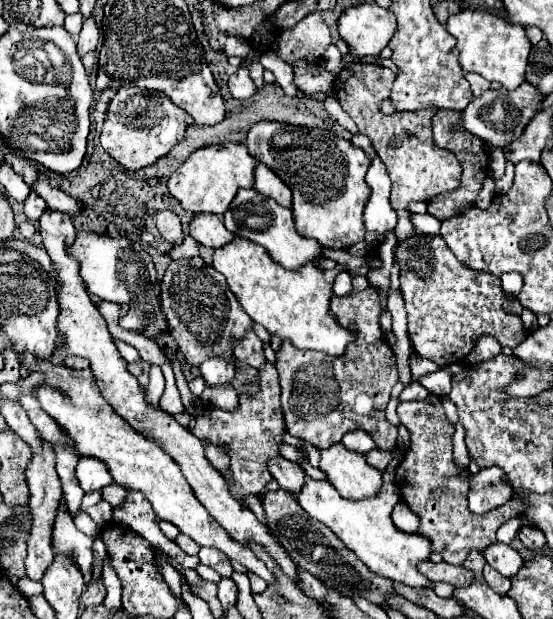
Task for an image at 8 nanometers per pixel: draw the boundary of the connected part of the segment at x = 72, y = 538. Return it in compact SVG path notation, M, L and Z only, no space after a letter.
M60 503L60 511L54 523L52 531L52 545L56 551L76 551L76 563L80 563L80 569L84 571L86 583L92 577L92 543L94 539L84 535L82 531L76 529L72 517L64 513L64 503Z

